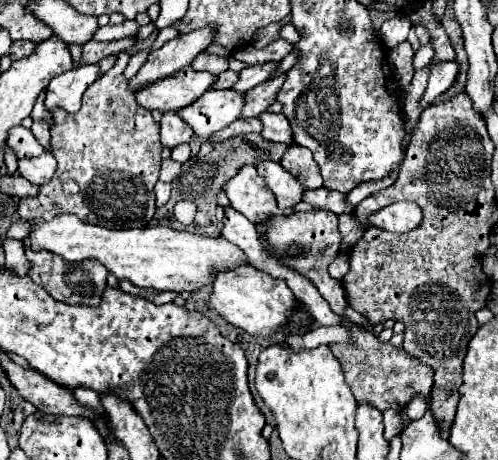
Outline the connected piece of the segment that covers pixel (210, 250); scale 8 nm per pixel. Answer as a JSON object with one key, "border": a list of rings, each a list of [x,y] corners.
{"border":[[[56,216],[50,222],[38,222],[28,236],[32,248],[44,248],[60,254],[68,262],[82,262],[88,258],[100,260],[116,278],[126,278],[140,288],[174,290],[190,294],[206,284],[212,284],[222,270],[234,270],[248,264],[246,254],[226,238],[210,238],[186,230],[172,230],[170,226],[146,226],[132,230],[108,230],[82,222],[76,216]]]}

